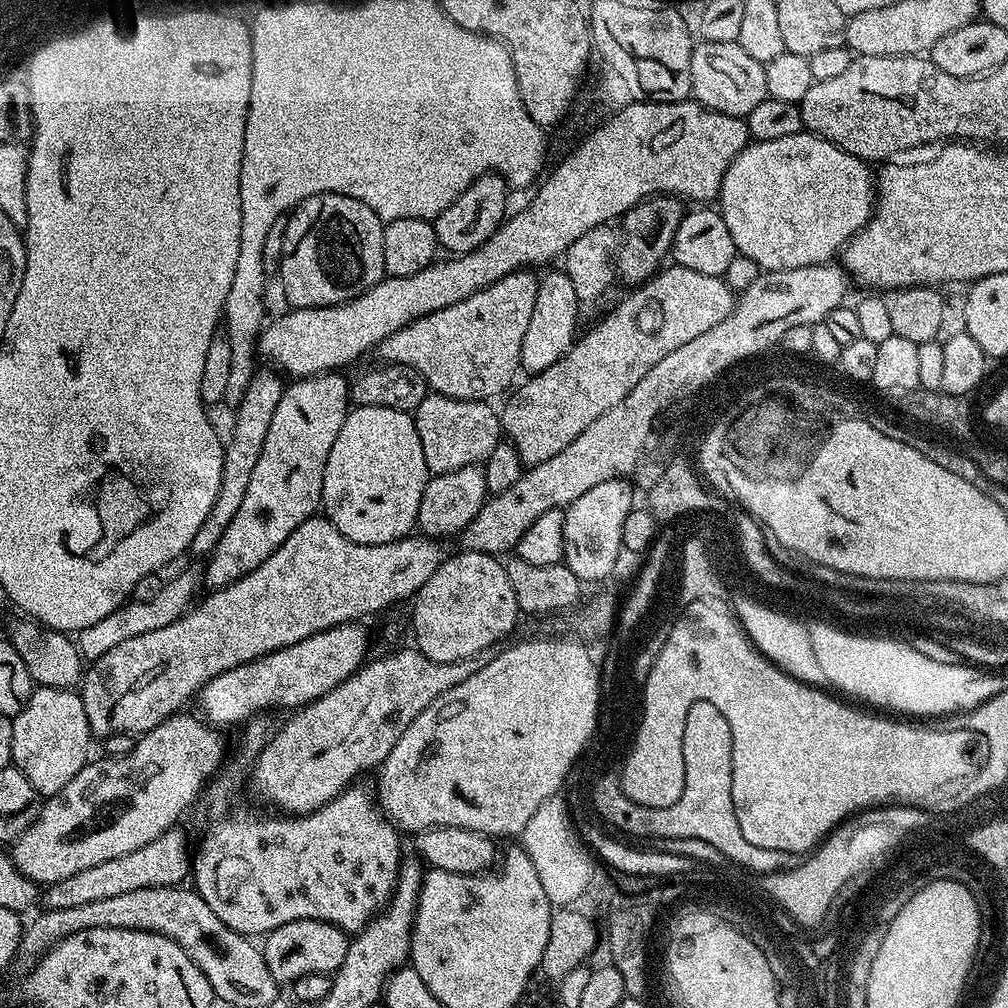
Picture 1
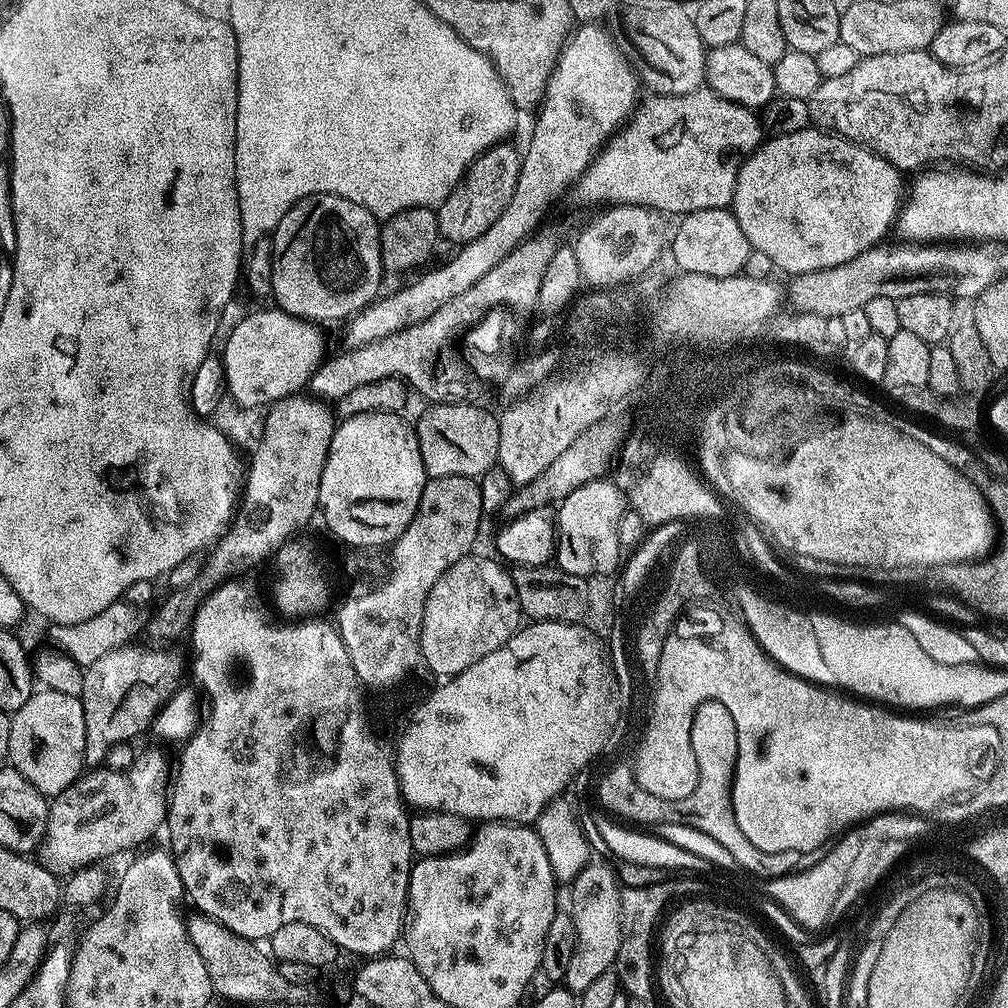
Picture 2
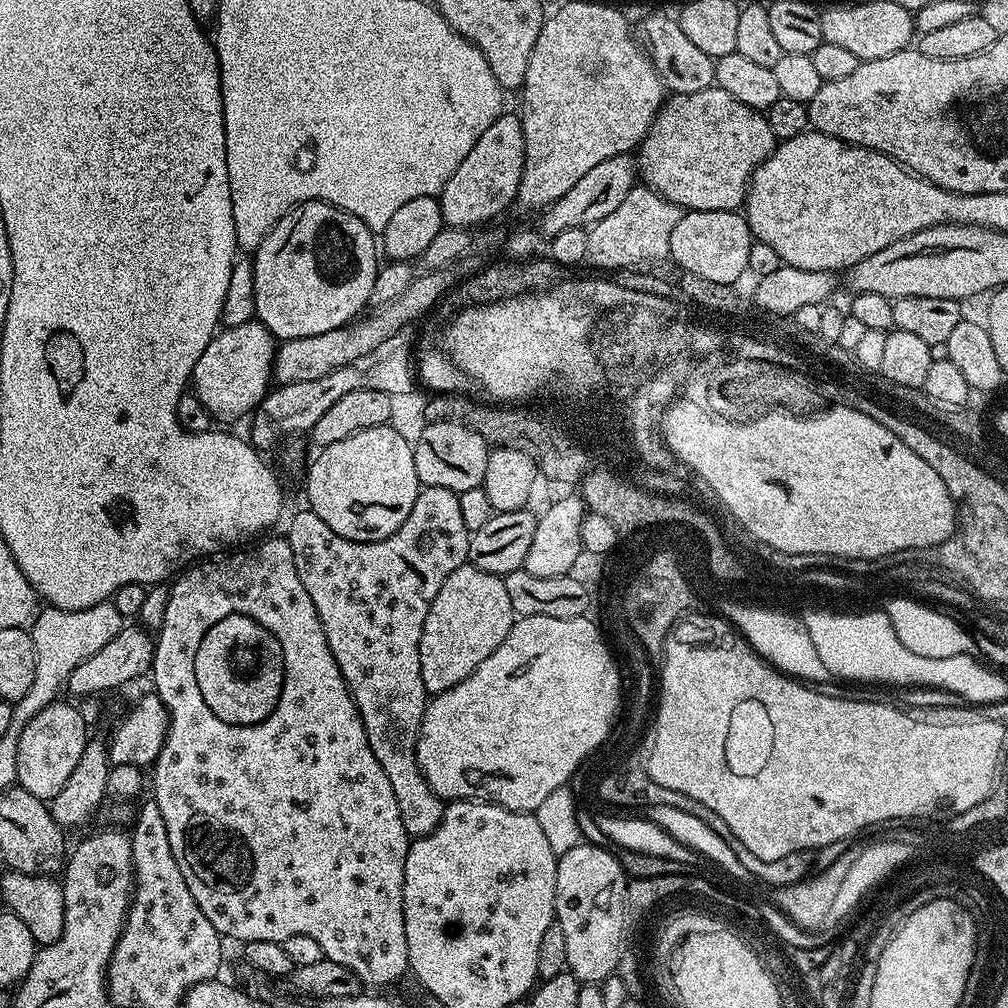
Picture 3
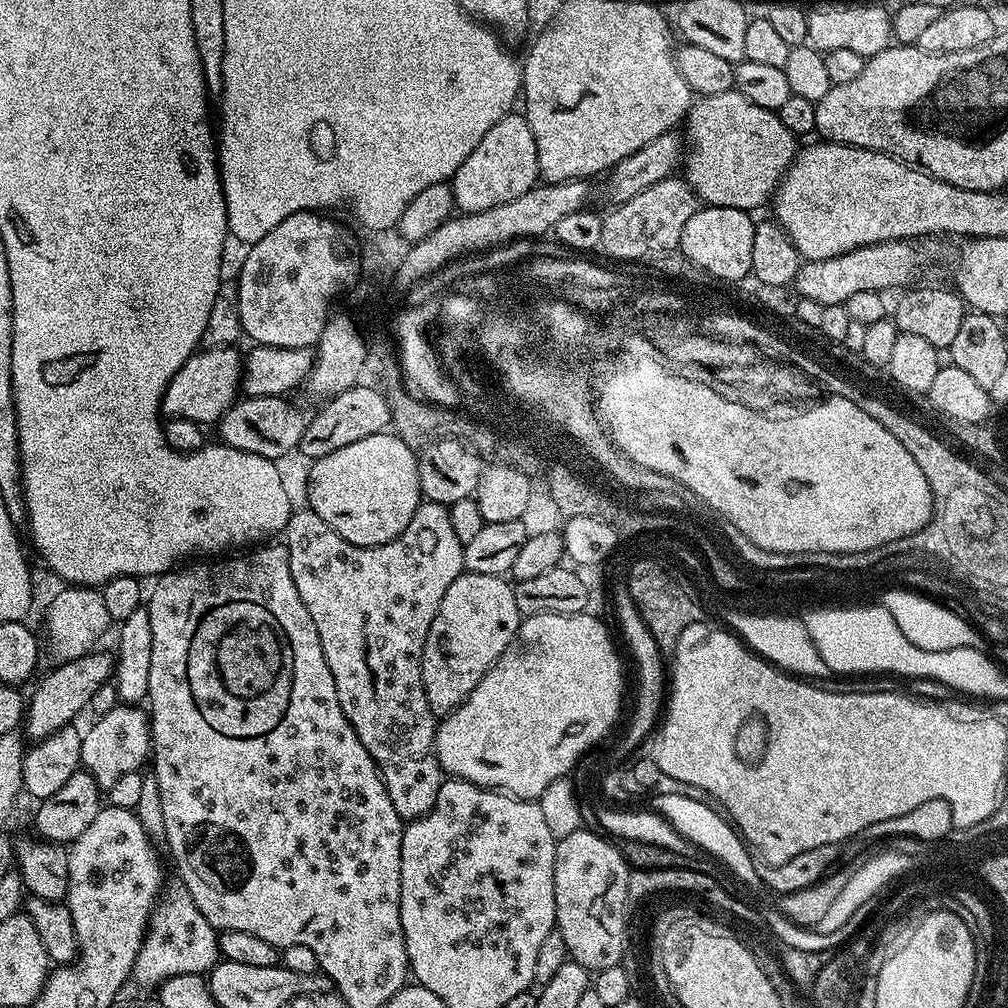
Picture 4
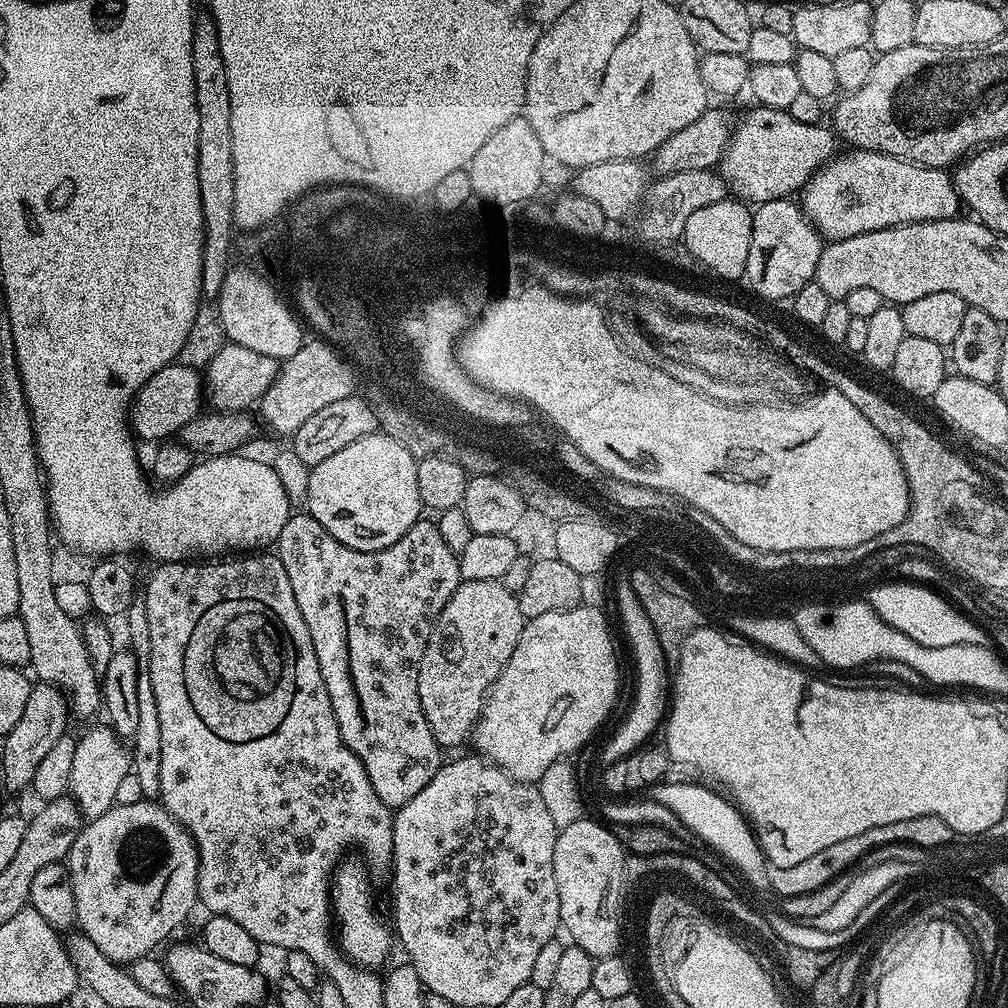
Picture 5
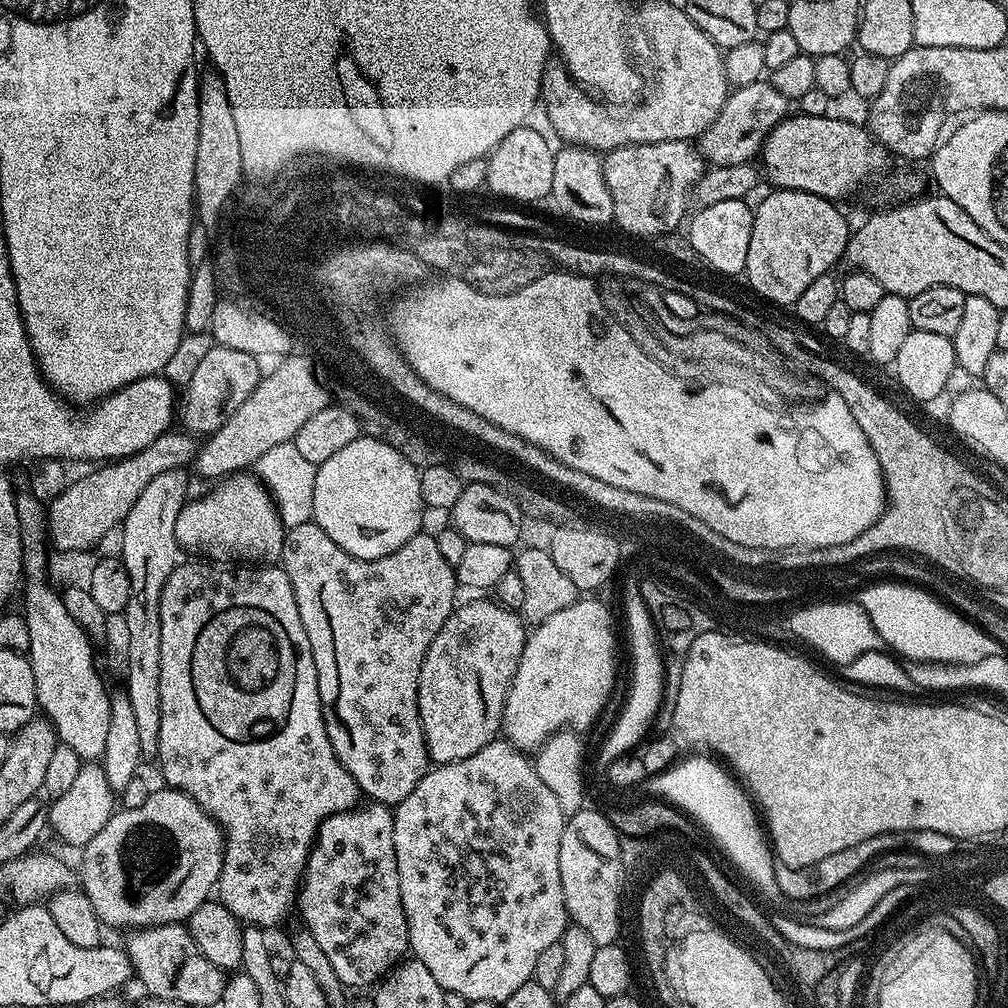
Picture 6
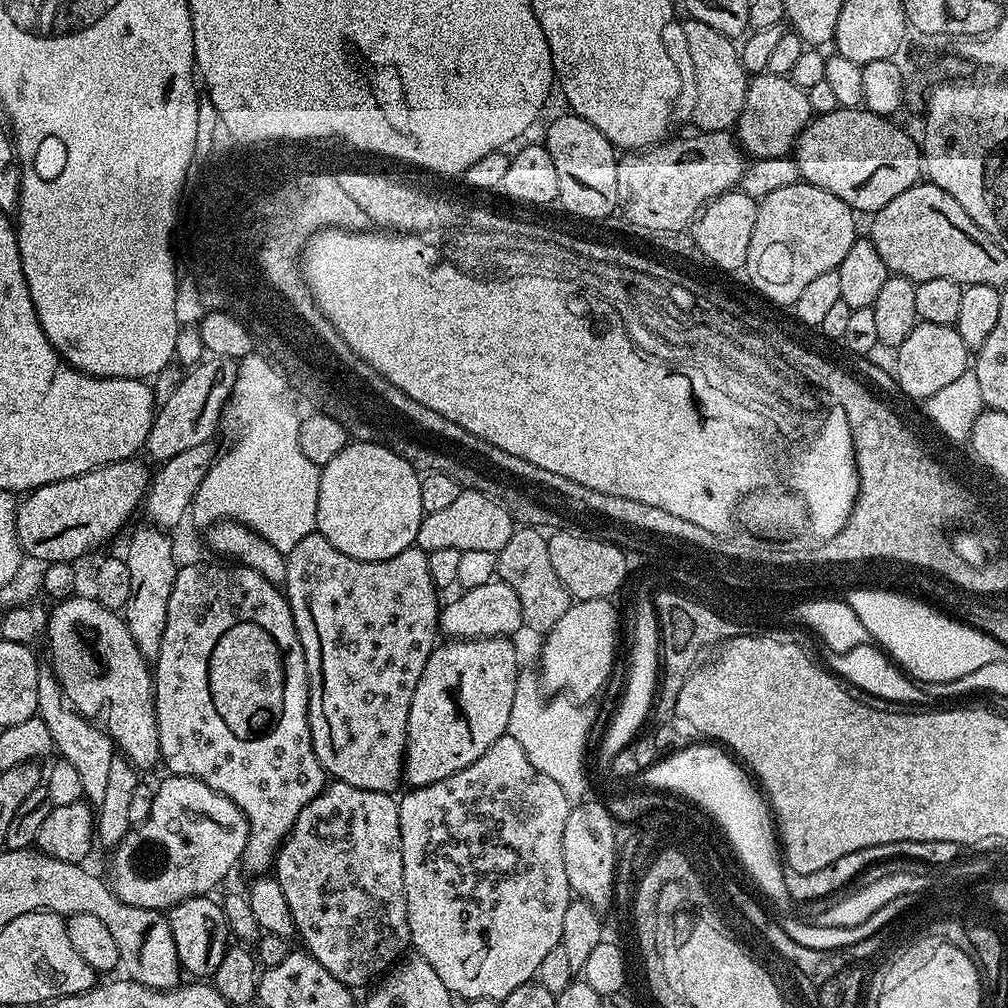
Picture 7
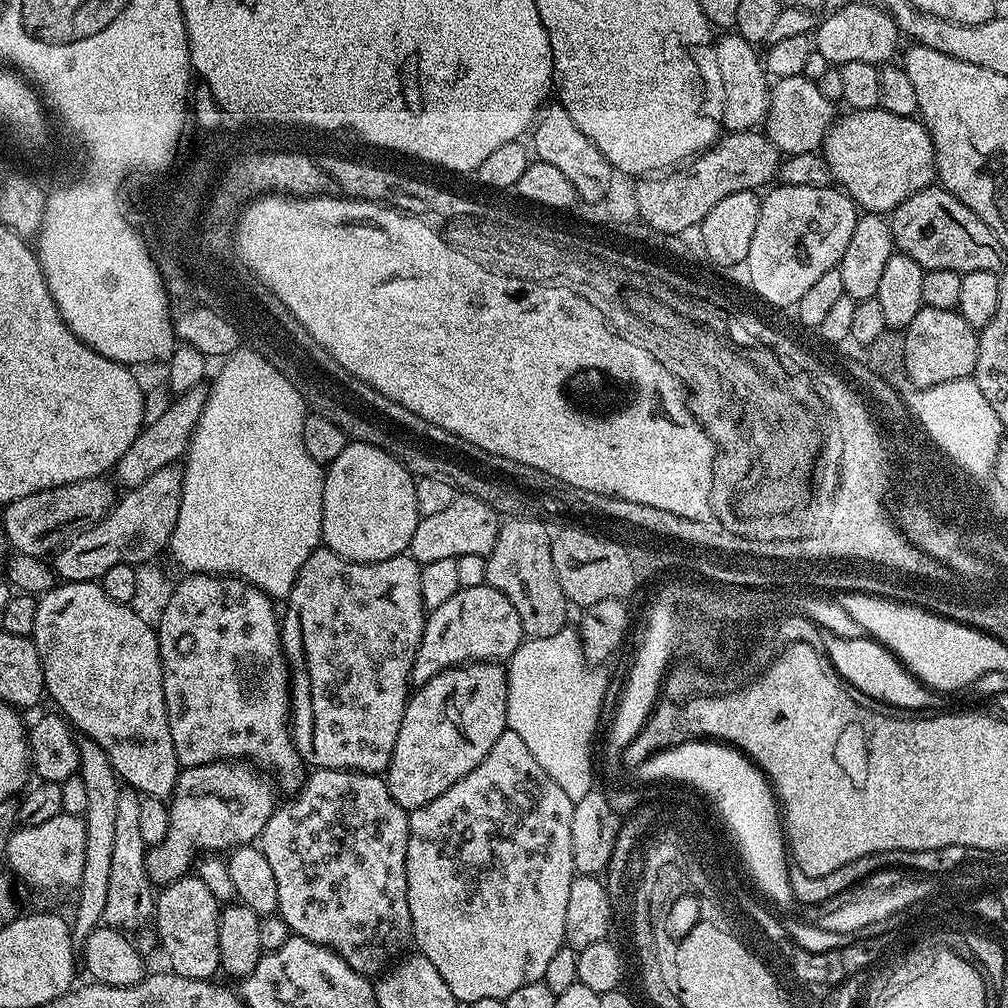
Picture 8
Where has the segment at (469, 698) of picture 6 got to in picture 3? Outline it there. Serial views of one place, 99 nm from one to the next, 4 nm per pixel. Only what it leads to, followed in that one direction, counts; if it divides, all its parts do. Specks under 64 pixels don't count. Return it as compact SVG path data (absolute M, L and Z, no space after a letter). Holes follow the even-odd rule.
M471 566L454 570L426 614L420 639L420 665L425 693L445 692L462 682L510 634L514 613L503 579Z

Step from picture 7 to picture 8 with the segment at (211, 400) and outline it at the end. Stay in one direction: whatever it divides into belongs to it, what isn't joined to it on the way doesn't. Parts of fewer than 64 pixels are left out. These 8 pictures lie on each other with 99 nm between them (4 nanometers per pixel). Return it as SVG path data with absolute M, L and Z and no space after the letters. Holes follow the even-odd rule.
M202 383L179 393L166 410L166 414L158 418L158 422L150 422L141 428L138 438L130 442L130 450L122 454L114 469L114 477L116 476L117 480L115 483L121 489L137 488L142 482L146 482L146 478L150 478L150 474L154 474L154 470L162 470L162 466L177 463L187 453L188 446L192 443L192 434L196 431L196 424L202 418L209 391L209 385Z

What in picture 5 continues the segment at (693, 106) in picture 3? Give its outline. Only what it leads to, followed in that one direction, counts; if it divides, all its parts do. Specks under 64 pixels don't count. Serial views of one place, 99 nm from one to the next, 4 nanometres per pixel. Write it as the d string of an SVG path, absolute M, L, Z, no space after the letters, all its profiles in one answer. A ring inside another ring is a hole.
M752 106L741 120L739 117L735 121L728 151L720 160L718 171L729 193L741 202L759 206L787 200L795 197L812 175L837 155L836 144L835 131L823 123L806 126L806 122L794 122L783 108Z

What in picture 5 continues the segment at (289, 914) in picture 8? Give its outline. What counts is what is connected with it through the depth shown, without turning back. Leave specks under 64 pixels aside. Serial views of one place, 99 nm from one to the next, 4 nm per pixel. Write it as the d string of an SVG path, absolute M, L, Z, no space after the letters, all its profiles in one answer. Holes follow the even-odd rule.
M341 859L336 865L335 872L330 877L330 903L332 905L332 919L334 921L334 939L340 945L340 951L348 957L352 963L359 968L370 968L380 970L380 967L388 960L388 955L394 948L394 932L390 927L389 921L380 917L380 912L376 909L376 896L372 893L372 880L368 877L370 868L363 859L356 860Z

